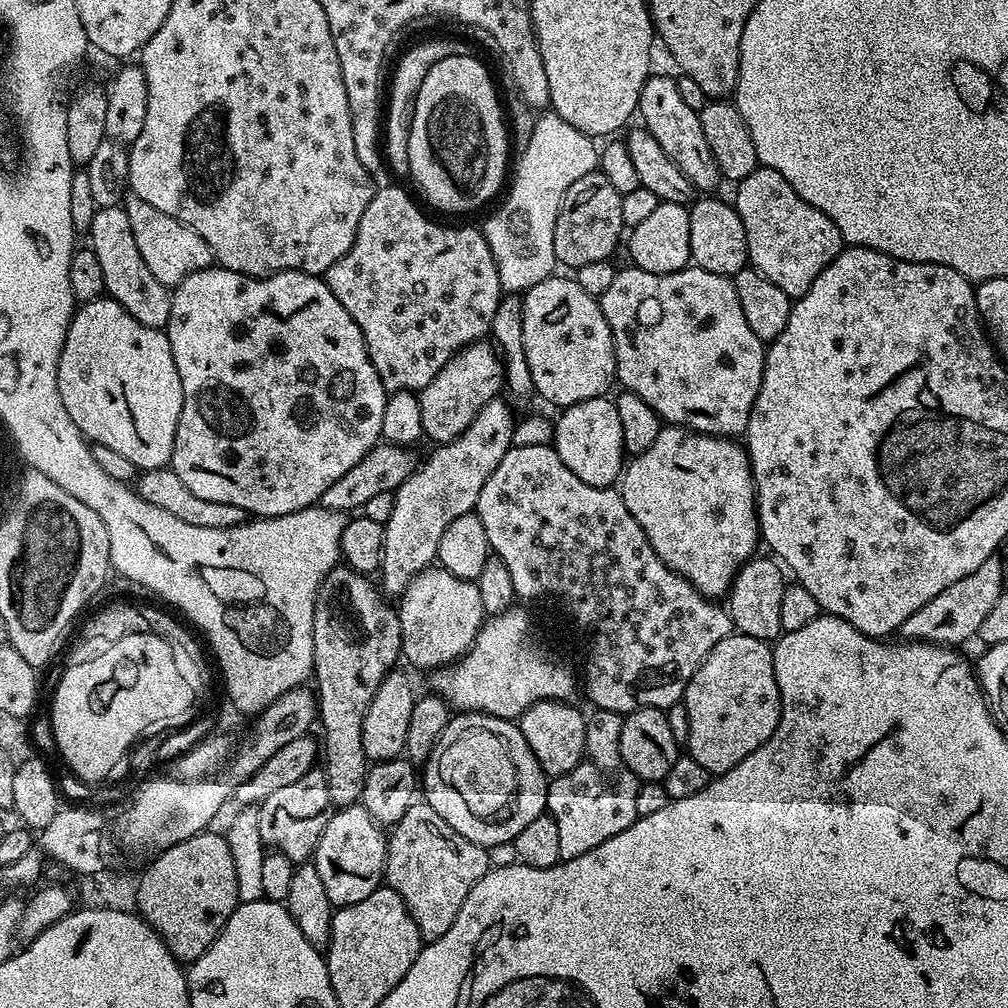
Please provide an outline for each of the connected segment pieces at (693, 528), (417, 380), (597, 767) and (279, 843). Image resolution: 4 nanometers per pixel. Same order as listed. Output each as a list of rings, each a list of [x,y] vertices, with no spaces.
[[[664,426],[650,450],[627,461],[618,481],[622,502],[634,514],[634,522],[642,526],[650,546],[654,546],[654,554],[709,598],[727,597],[736,571],[752,559],[756,544],[761,543],[752,467],[745,445],[736,443],[740,442],[723,436],[707,436],[683,426]]]
[[[377,187],[373,191],[370,206],[366,206],[366,210],[362,213],[362,220],[358,222],[358,230],[350,250],[345,256],[338,258],[338,262],[334,262],[334,266],[330,266],[330,270],[324,273],[322,279],[334,294],[334,298],[338,298],[338,302],[342,302],[346,314],[350,314],[350,318],[354,318],[358,330],[362,330],[362,338],[366,342],[370,362],[374,366],[374,370],[378,370],[378,378],[382,382],[385,393],[388,394],[416,392],[425,388],[434,378],[434,374],[438,374],[438,370],[442,370],[442,366],[446,366],[446,362],[450,362],[450,358],[455,352],[461,352],[467,344],[483,341],[492,331],[494,310],[498,310],[498,302],[502,295],[496,259],[486,242],[483,231],[479,227],[443,228],[442,225],[427,220],[423,210],[400,188]]]
[[[596,708],[593,716],[586,719],[586,746],[584,747],[584,757],[566,774],[555,777],[548,785],[548,807],[547,815],[558,822],[558,835],[560,843],[561,860],[579,858],[581,854],[586,854],[586,850],[594,850],[594,846],[602,846],[602,842],[610,842],[614,834],[622,834],[637,820],[634,802],[638,798],[638,790],[642,783],[634,770],[626,766],[626,761],[622,758],[622,722],[624,716],[619,712],[602,710]]]
[[[319,767],[312,768],[298,782],[290,786],[282,786],[282,790],[274,790],[270,798],[258,805],[256,830],[261,845],[265,849],[281,852],[292,860],[293,865],[311,861],[316,855],[318,838],[322,838],[322,830],[326,830],[328,817],[332,815],[334,805],[330,798],[328,783]]]

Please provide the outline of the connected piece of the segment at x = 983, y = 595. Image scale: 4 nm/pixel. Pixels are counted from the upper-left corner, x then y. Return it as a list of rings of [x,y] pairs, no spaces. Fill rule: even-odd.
[[[994,555],[978,570],[973,570],[971,574],[966,574],[966,578],[958,578],[954,586],[946,586],[942,594],[937,594],[930,598],[922,610],[914,610],[898,632],[905,641],[923,642],[926,644],[942,644],[945,646],[964,646],[971,636],[975,637],[980,631],[982,622],[986,622],[986,614],[994,610],[994,602],[998,602],[1000,596],[1005,595],[1004,588],[1004,568],[1000,565],[1001,557]]]

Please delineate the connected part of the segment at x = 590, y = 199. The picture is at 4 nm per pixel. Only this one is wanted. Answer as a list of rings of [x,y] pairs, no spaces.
[[[599,170],[586,174],[566,190],[562,206],[558,210],[558,222],[554,226],[554,254],[561,265],[569,270],[586,266],[590,262],[602,262],[609,259],[613,250],[622,244],[626,229],[622,222],[622,196],[614,190],[613,184],[606,179],[606,174]]]

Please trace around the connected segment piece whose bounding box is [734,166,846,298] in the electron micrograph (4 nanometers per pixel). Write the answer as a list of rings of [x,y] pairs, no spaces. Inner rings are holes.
[[[756,167],[735,188],[734,207],[746,230],[749,265],[770,278],[789,298],[806,294],[814,286],[814,278],[846,247],[838,226],[822,210],[803,200],[773,168]]]

